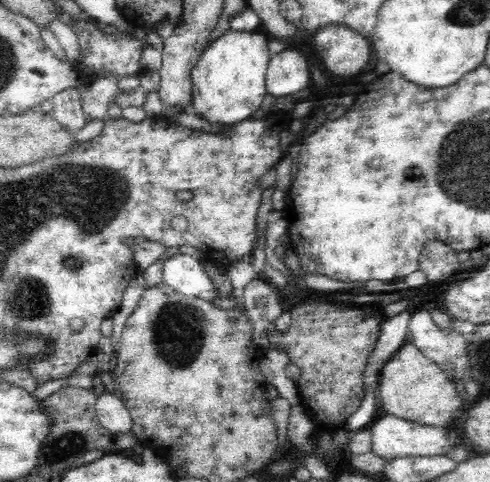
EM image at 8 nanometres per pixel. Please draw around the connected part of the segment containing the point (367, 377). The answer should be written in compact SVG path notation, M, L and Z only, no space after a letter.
M406 309L399 315L383 321L382 331L380 331L380 341L376 341L376 353L372 353L372 359L367 361L366 368L363 369L363 391L366 392L378 385L378 373L384 363L402 347L406 341L406 333L409 329L409 321L412 313Z

